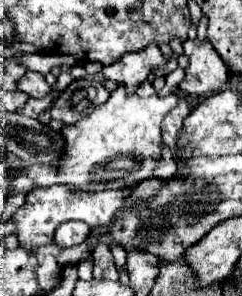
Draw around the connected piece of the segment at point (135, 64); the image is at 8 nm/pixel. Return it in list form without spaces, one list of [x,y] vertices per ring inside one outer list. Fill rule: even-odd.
[[[147,46],[143,52],[125,54],[117,64],[103,66],[101,74],[105,80],[113,80],[125,90],[135,90],[143,80],[147,80],[153,66],[165,66],[165,56],[157,46]]]

